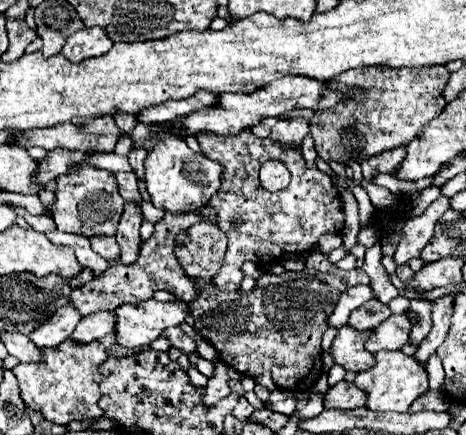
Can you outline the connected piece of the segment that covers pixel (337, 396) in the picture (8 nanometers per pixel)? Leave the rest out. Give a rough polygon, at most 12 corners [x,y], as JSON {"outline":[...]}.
{"outline":[[345,380],[325,394],[325,408],[365,406],[365,392]]}

